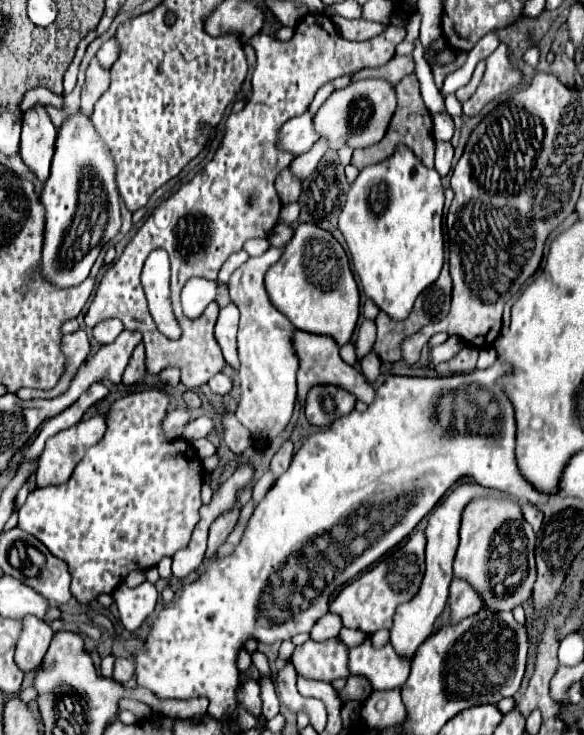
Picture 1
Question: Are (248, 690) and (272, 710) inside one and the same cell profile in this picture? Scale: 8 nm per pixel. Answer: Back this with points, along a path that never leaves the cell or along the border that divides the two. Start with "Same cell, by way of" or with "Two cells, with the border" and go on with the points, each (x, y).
Two cells, with the border (258, 682), (258, 684), (260, 685), (260, 698), (262, 699), (261, 715)

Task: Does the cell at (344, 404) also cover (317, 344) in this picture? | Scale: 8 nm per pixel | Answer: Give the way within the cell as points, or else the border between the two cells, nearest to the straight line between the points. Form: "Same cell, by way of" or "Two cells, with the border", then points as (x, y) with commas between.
Two cells, with the border (304, 407), (309, 391), (314, 386), (319, 385), (334, 385), (338, 388), (343, 388), (350, 392), (350, 394), (353, 394), (357, 400)

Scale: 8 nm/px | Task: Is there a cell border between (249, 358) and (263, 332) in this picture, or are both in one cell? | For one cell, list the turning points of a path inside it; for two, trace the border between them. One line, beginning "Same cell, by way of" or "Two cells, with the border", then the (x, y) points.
Same cell, by way of (251, 346)

